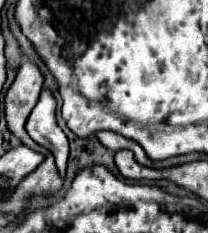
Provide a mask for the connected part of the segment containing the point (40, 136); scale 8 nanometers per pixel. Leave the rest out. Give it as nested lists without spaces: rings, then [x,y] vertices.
[[[42,90],[38,104],[34,106],[28,122],[26,122],[26,132],[44,148],[48,148],[54,158],[60,176],[66,174],[66,164],[68,164],[68,138],[62,132],[62,128],[56,122],[56,100],[48,90]]]

